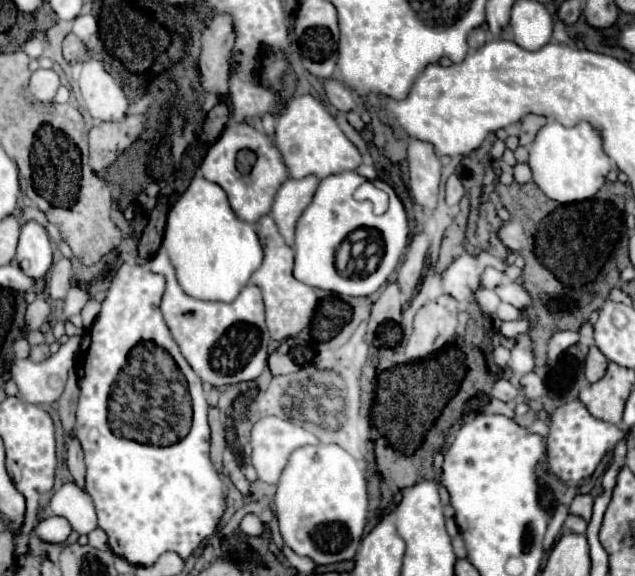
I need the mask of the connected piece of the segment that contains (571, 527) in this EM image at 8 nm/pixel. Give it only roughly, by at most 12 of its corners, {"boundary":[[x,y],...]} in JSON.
{"boundary":[[567,515],[567,531],[585,535],[587,523],[577,515]]}

